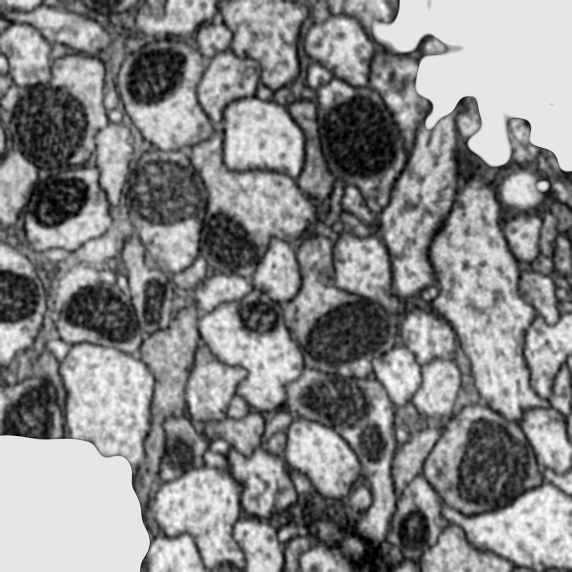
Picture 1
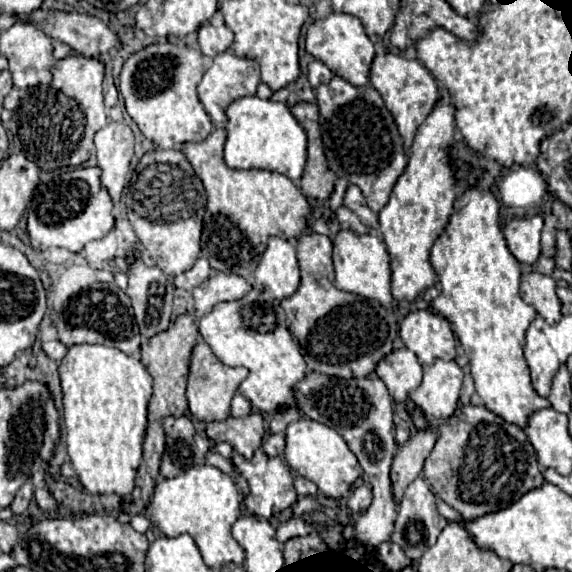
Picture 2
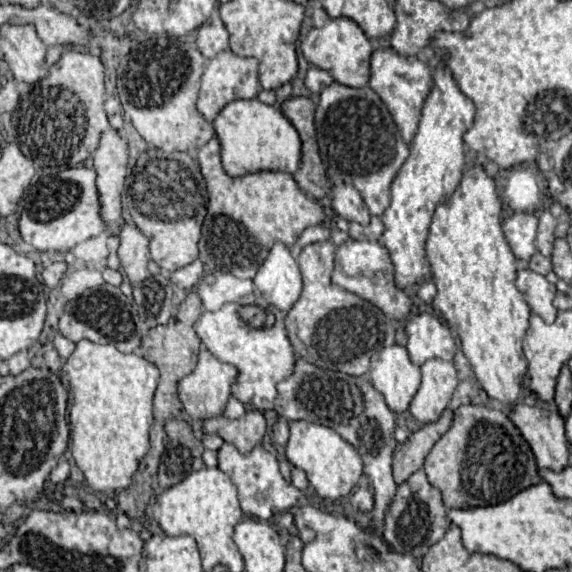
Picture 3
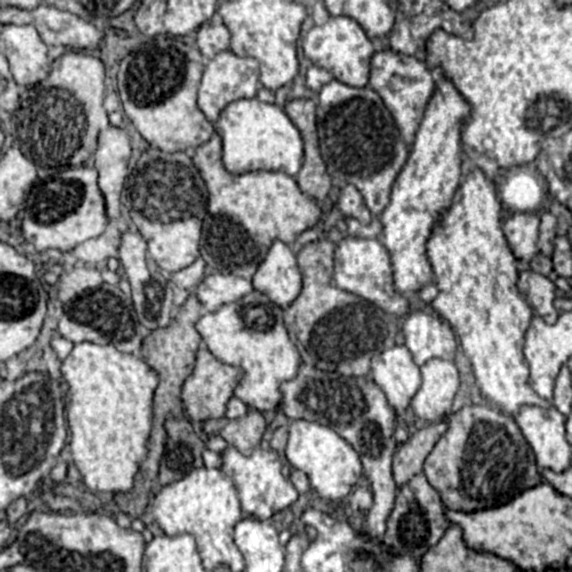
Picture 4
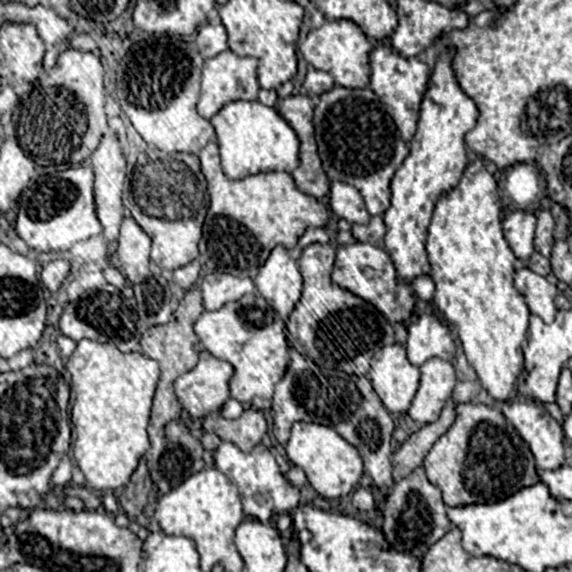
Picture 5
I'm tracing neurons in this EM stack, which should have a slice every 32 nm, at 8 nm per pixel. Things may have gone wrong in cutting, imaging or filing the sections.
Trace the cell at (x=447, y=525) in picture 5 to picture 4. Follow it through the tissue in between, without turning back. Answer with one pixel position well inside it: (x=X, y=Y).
(x=418, y=522)

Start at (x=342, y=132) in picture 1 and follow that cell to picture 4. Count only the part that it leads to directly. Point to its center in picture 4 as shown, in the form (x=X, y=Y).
(x=360, y=144)

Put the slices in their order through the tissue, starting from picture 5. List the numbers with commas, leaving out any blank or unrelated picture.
5, 3, 4, 1, 2

